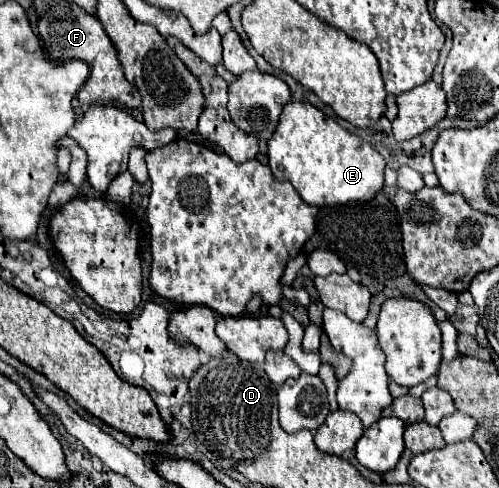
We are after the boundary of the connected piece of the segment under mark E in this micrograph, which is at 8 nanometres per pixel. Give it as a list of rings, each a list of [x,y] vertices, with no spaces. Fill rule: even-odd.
[[[307,101],[283,107],[279,125],[267,141],[267,161],[279,181],[289,181],[305,203],[317,207],[371,201],[383,189],[385,159],[379,151]]]

